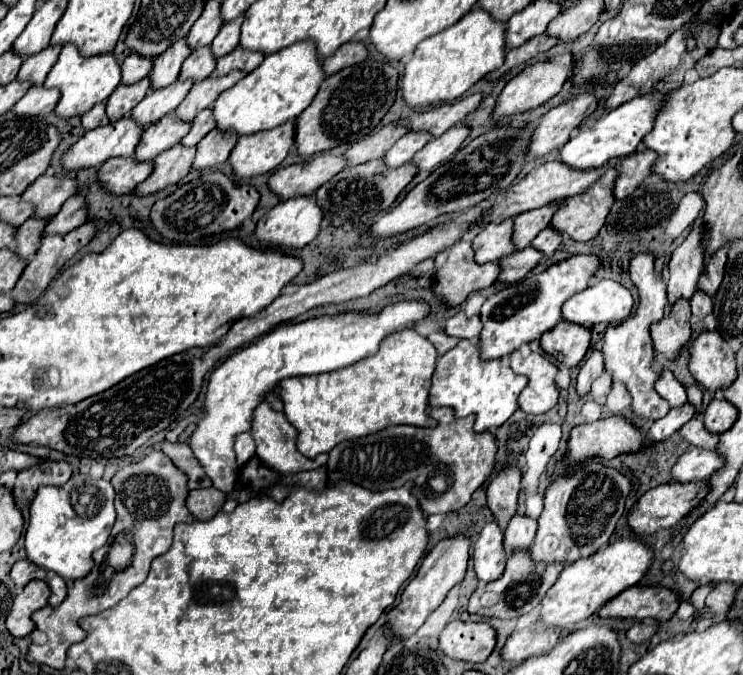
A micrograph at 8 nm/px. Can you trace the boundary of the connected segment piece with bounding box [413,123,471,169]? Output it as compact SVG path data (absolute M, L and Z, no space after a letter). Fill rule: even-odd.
M465 123L451 127L441 137L435 137L433 141L429 141L413 157L413 163L417 163L419 169L433 169L433 167L437 167L441 161L451 157L461 147L461 143L467 139L469 133L471 133L471 129Z

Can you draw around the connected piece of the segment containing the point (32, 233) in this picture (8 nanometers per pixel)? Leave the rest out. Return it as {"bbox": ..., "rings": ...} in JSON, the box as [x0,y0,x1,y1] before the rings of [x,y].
{"bbox":[15,217,49,259],"rings":[[[31,217],[27,219],[19,231],[17,231],[17,247],[15,247],[15,253],[23,259],[29,259],[37,247],[39,247],[39,241],[43,237],[43,231],[45,231],[45,225],[49,223],[49,219],[37,219],[37,217]]]}

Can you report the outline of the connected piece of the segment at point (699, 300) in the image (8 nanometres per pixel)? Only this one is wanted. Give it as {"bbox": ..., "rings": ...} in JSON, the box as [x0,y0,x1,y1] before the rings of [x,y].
{"bbox":[689,289,713,319],"rings":[[[695,289],[695,295],[689,299],[689,303],[695,319],[705,319],[713,311],[713,299],[709,295],[703,295],[703,291],[699,289]]]}

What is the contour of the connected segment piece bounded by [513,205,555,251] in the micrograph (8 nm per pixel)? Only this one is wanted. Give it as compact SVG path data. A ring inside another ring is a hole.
M547 205L547 207L525 211L523 215L517 215L513 219L513 223L515 223L515 235L513 235L515 251L529 247L531 241L539 235L539 231L543 231L549 225L553 213L555 213L555 207Z

